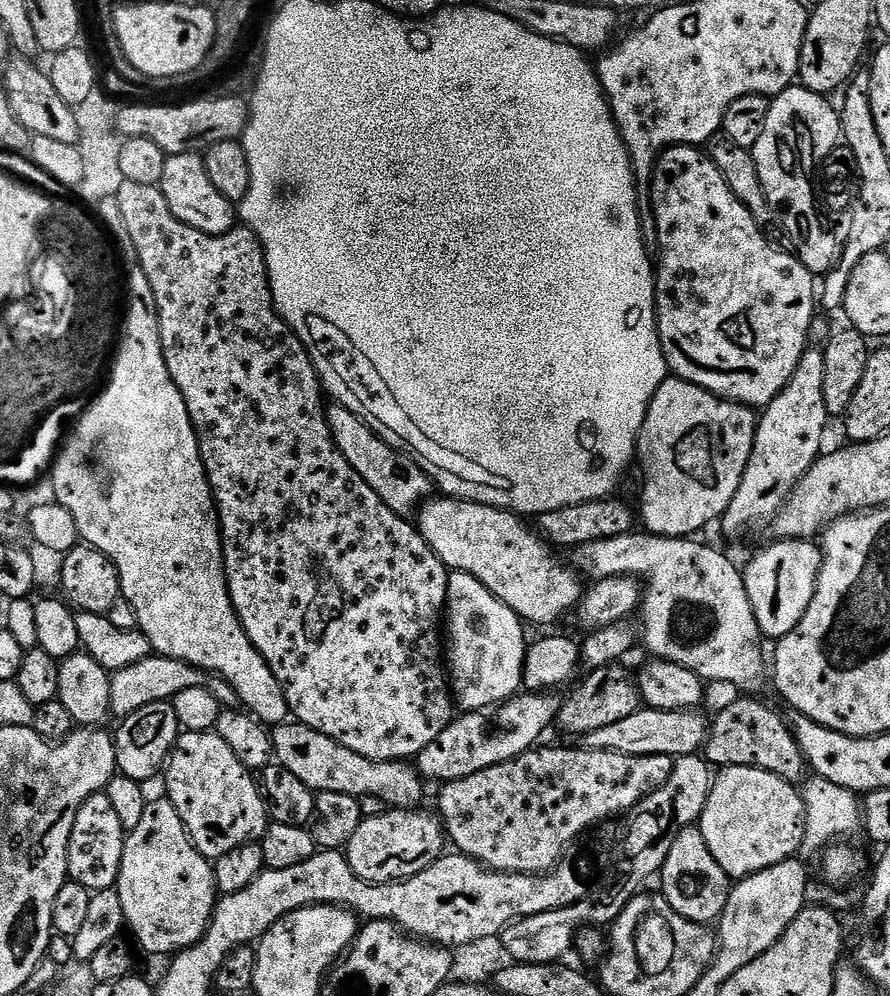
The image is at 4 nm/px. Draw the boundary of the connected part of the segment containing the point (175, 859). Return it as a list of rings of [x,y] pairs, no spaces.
[[[149,799],[142,822],[127,833],[118,891],[127,927],[136,935],[135,943],[156,956],[192,948],[208,933],[218,903],[216,874],[208,857],[192,844],[171,800]]]

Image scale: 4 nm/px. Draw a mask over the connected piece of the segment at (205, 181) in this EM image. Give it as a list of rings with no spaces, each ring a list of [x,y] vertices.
[[[187,152],[186,154],[174,154],[168,156],[164,161],[162,178],[160,179],[159,188],[164,191],[166,202],[170,210],[183,224],[188,224],[192,228],[202,230],[211,236],[224,236],[231,232],[238,220],[238,212],[234,207],[233,201],[227,200],[218,189],[214,182],[210,182],[210,174],[204,165],[204,156],[199,152]]]

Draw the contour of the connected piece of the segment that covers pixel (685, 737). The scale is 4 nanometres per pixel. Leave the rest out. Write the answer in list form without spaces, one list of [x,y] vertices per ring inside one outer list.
[[[641,707],[640,711],[630,714],[630,718],[622,718],[622,722],[614,722],[614,726],[602,726],[602,730],[594,730],[583,737],[583,747],[589,750],[602,752],[621,752],[627,756],[670,756],[679,758],[682,756],[695,756],[705,747],[710,735],[710,724],[700,717],[696,710],[671,712],[670,710],[658,710],[657,708]]]

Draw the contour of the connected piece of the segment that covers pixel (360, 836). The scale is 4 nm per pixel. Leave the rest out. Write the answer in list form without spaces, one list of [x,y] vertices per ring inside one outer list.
[[[385,810],[377,816],[365,815],[348,843],[348,865],[367,884],[391,884],[412,879],[445,855],[446,832],[441,821],[433,816],[427,816],[424,810]]]

